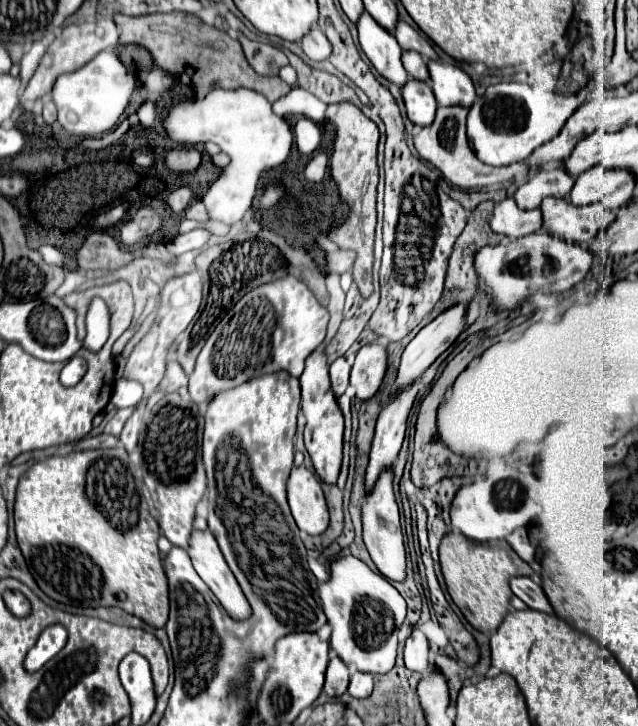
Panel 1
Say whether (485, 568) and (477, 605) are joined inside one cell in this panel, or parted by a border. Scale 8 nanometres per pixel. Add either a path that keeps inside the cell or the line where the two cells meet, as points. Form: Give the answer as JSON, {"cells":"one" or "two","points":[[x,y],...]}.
{"cells":"one","points":[[484,588],[490,596]]}

